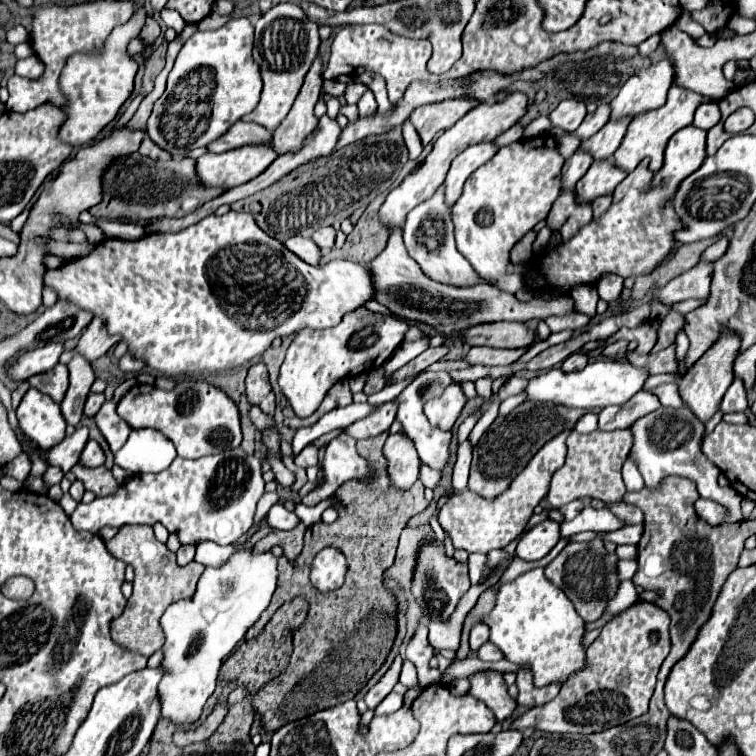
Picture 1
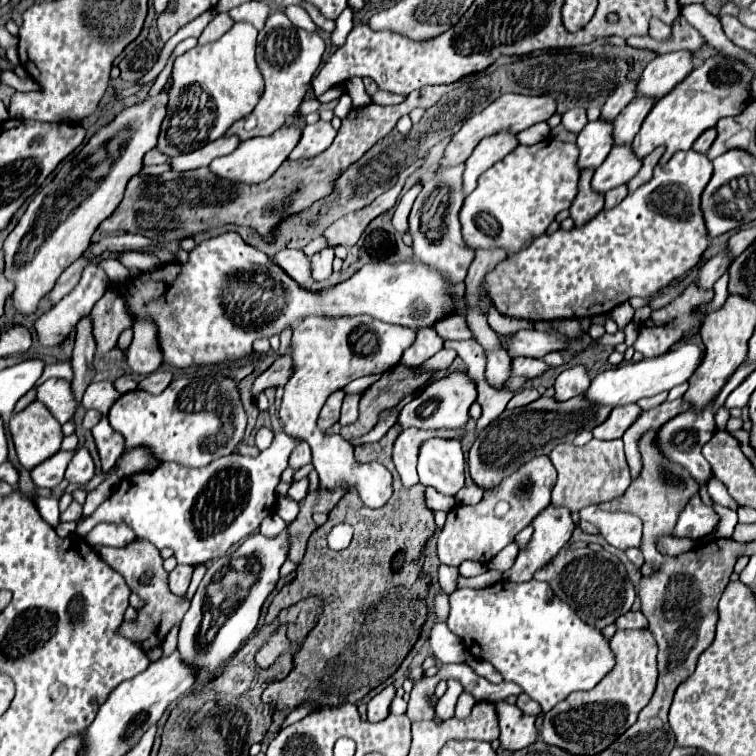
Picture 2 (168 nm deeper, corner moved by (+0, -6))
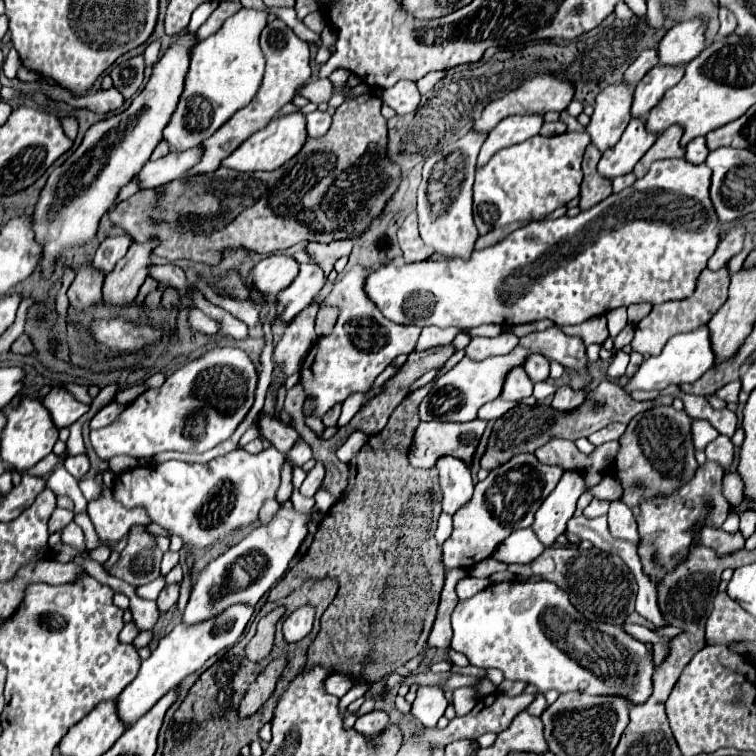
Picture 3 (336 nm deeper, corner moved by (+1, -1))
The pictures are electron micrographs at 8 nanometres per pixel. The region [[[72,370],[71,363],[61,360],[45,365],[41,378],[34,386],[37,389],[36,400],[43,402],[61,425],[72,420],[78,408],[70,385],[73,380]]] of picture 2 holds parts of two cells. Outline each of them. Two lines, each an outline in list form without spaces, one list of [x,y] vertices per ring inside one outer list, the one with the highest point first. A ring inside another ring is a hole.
[[[57,361],[56,363],[45,365],[43,369],[43,374],[41,374],[41,378],[37,382],[35,382],[36,386],[40,386],[43,382],[46,382],[49,378],[63,378],[67,380],[69,383],[73,380],[73,371],[72,371],[71,363]]]
[[[49,378],[40,386],[36,386],[36,389],[36,400],[43,402],[61,425],[74,418],[78,405],[75,403],[71,385],[67,380]]]

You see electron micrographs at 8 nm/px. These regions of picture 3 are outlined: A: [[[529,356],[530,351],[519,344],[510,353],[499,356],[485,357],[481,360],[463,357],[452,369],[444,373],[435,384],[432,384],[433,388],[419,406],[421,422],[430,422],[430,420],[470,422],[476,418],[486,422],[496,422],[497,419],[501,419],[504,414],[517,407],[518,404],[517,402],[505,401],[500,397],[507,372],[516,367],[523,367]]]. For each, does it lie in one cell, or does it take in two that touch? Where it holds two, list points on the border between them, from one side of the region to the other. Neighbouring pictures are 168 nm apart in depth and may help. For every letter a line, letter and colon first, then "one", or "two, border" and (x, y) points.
A: two, border (499, 396), (486, 402), (478, 410), (477, 417)

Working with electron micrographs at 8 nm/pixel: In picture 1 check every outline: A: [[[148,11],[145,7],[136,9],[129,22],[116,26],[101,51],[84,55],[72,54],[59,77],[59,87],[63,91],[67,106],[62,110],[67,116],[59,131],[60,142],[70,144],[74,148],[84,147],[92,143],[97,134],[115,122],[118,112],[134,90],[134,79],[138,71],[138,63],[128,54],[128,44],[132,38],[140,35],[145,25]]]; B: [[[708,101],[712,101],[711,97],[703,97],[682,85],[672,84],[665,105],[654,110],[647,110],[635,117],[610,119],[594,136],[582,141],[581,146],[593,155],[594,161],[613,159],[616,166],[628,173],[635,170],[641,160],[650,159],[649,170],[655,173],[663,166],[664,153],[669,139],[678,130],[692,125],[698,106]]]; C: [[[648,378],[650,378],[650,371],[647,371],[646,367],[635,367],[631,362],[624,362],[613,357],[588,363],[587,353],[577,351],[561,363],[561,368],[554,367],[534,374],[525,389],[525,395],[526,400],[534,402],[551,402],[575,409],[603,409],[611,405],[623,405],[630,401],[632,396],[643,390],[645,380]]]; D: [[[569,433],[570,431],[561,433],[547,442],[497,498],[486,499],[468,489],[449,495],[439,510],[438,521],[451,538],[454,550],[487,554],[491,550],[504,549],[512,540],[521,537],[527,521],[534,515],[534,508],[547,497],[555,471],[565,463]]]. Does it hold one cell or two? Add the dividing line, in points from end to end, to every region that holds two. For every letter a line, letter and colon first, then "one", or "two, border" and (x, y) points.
A: one
B: two, border (632, 117), (620, 143), (612, 153), (612, 158)
C: two, border (588, 363), (575, 371), (565, 372), (559, 368)
D: one

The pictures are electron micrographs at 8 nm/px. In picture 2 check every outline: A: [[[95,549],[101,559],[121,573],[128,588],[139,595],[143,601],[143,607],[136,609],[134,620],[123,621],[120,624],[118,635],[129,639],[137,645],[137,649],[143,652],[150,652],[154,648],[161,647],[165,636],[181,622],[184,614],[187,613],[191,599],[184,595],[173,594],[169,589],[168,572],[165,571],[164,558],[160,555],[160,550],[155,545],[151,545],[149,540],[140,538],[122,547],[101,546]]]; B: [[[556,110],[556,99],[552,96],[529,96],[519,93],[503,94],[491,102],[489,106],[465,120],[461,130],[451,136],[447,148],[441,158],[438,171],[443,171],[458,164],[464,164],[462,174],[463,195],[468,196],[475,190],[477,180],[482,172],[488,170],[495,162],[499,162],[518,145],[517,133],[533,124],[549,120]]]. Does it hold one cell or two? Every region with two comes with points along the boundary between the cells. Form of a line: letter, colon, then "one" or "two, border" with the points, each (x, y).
A: one
B: two, border (515, 135), (507, 130), (488, 135), (472, 150), (464, 163)

